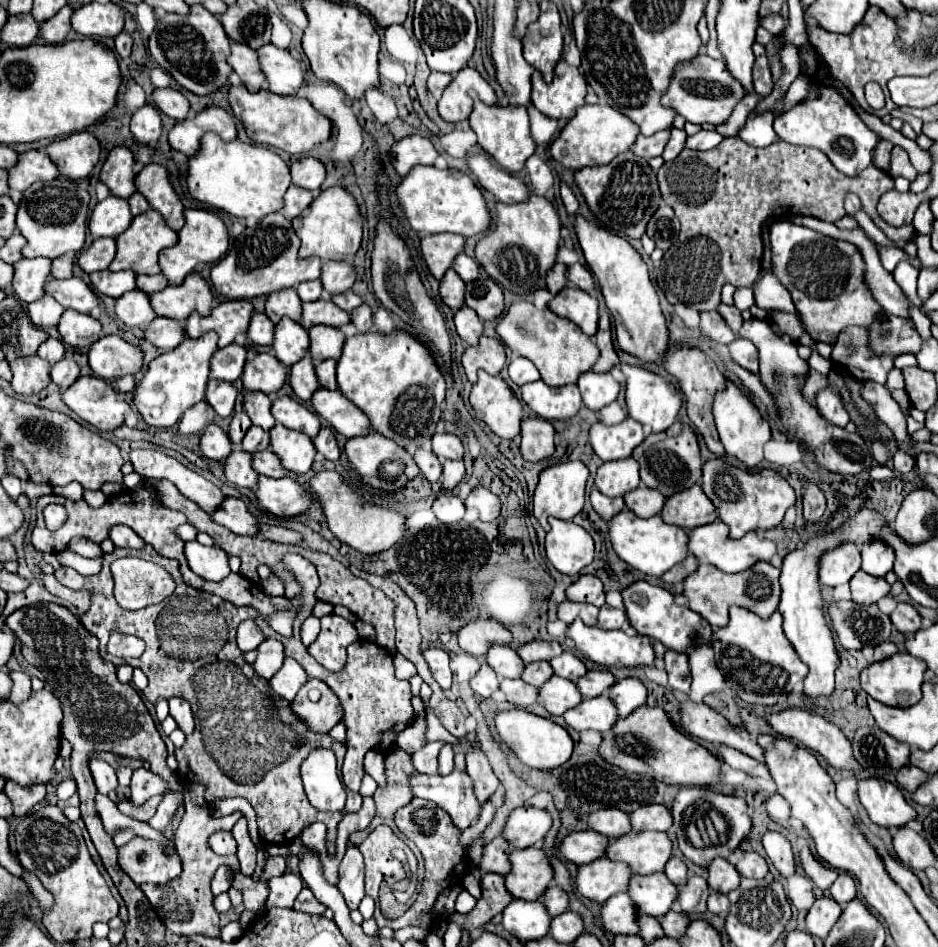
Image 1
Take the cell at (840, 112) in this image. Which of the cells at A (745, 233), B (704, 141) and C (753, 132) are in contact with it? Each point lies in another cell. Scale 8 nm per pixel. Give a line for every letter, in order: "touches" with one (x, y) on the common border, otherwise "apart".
A: touches (826, 157)
B: apart
C: touches (774, 128)

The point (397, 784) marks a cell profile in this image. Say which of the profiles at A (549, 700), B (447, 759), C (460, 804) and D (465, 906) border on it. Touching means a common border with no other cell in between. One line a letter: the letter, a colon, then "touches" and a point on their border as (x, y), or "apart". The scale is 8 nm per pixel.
A: apart
B: apart
C: touches (411, 785)
D: apart

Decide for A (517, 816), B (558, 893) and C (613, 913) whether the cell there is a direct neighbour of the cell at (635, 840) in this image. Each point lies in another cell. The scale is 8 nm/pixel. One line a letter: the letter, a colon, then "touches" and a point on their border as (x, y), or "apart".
A: apart
B: apart
C: apart

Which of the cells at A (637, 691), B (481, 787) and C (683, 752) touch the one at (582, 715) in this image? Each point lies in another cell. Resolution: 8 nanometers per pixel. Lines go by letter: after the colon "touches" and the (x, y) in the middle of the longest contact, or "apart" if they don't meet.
A: touches (614, 705)
B: apart
C: touches (611, 727)

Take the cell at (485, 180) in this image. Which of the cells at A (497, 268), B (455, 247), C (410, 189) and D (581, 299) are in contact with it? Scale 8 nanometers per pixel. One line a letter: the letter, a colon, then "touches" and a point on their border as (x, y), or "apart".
A: touches (515, 203)
B: apart
C: touches (475, 180)
D: apart

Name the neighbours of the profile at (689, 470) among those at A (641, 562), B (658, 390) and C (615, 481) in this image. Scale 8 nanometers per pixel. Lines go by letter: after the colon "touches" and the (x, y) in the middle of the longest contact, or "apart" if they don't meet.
A: apart
B: touches (661, 431)
C: touches (639, 468)

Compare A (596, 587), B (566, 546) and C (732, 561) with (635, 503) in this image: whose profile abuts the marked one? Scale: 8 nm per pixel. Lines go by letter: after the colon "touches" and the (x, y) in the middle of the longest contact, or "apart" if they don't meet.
A: apart
B: apart
C: apart

